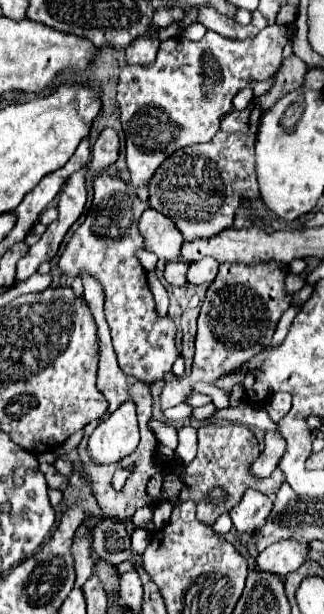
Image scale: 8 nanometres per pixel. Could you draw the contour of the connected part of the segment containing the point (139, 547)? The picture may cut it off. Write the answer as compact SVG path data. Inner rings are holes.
M135 529L131 536L131 551L137 555L142 555L148 545L150 533L146 529Z

